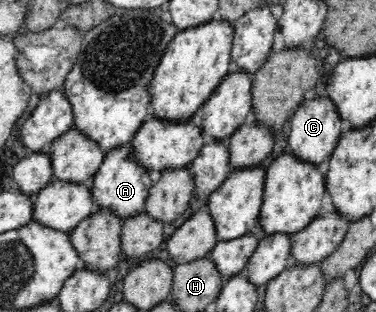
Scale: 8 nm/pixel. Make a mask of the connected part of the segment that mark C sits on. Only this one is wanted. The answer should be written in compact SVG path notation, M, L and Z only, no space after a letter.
M330 98L304 100L288 123L286 134L288 141L287 153L301 162L308 162L308 164L318 167L325 162L324 160L332 157L340 135L342 135L342 120L340 120L340 116L336 112L336 106L333 105Z

